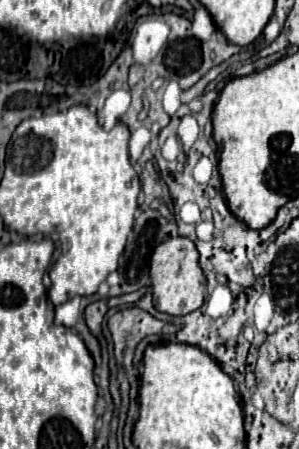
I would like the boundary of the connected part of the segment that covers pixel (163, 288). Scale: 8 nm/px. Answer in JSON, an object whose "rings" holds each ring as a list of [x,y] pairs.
{"rings":[[[182,236],[168,238],[154,250],[154,256],[150,260],[150,278],[152,278],[154,306],[160,312],[166,312],[172,316],[184,316],[192,310],[198,310],[204,304],[206,278],[198,264],[198,250],[194,242],[188,238],[182,238]]]}

